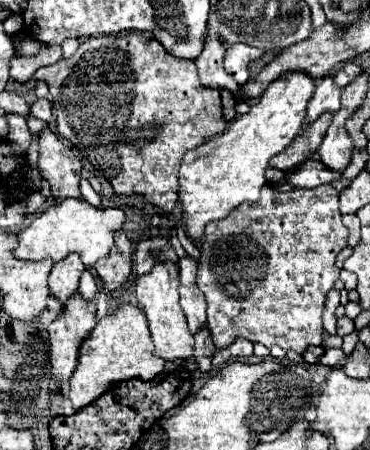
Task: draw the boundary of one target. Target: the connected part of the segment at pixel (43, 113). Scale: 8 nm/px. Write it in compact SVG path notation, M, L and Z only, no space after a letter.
M47 99L35 101L31 105L31 115L37 117L37 119L41 119L41 121L45 121L45 123L49 123L51 121L51 103Z

